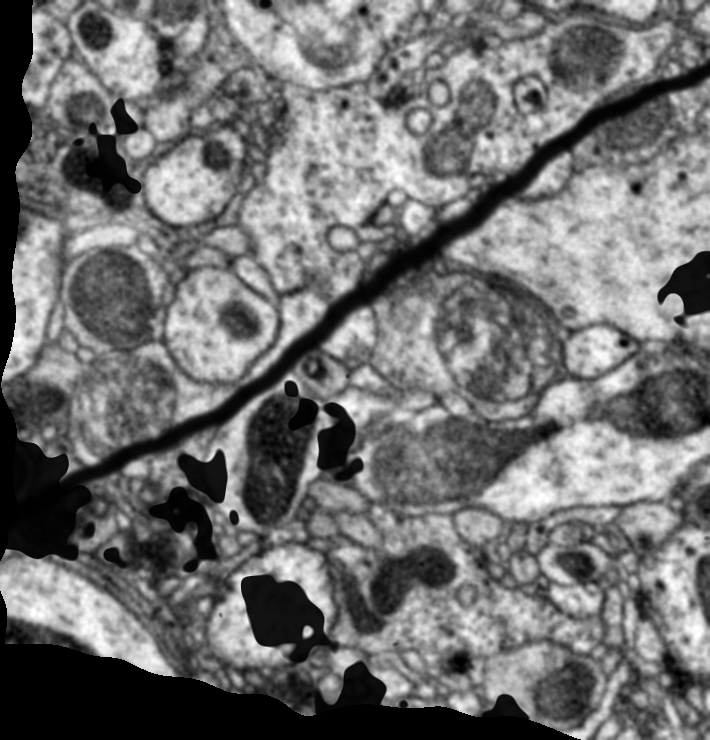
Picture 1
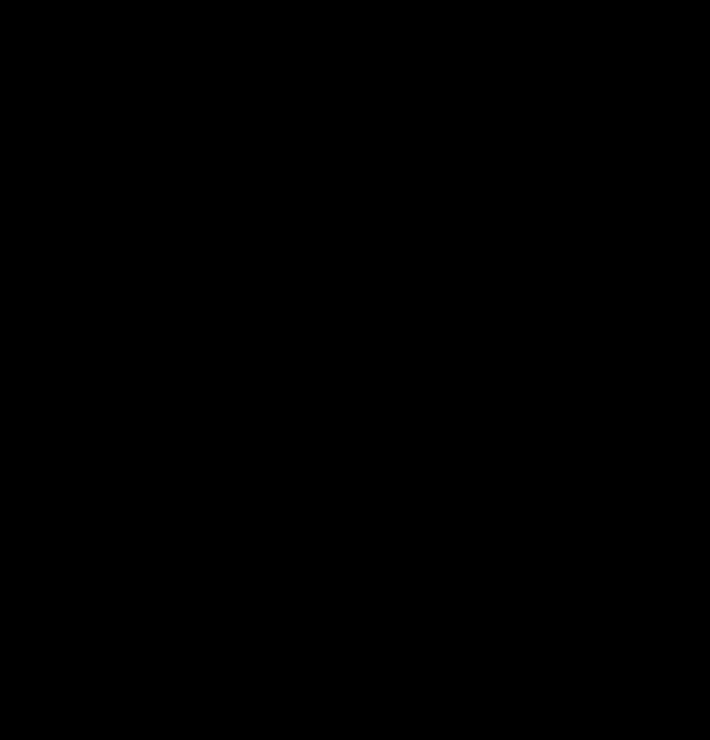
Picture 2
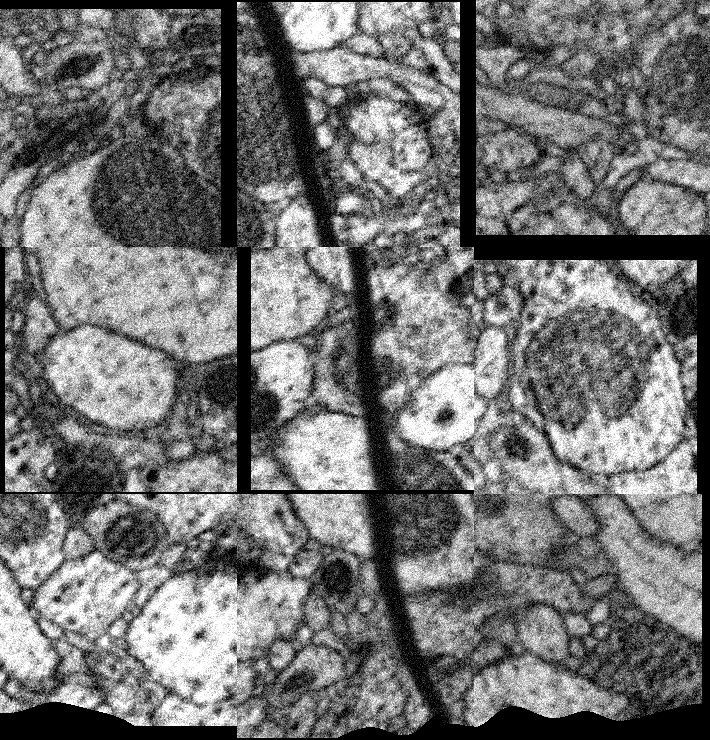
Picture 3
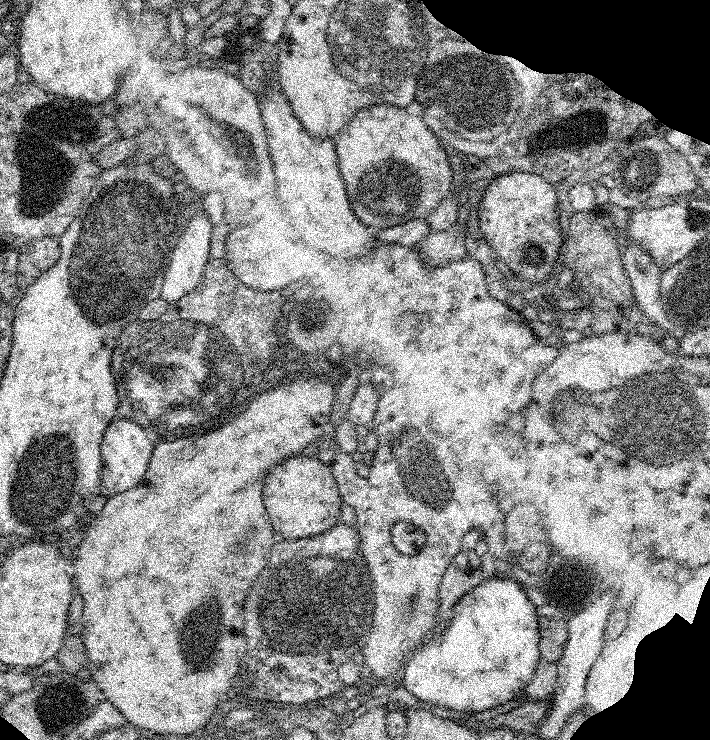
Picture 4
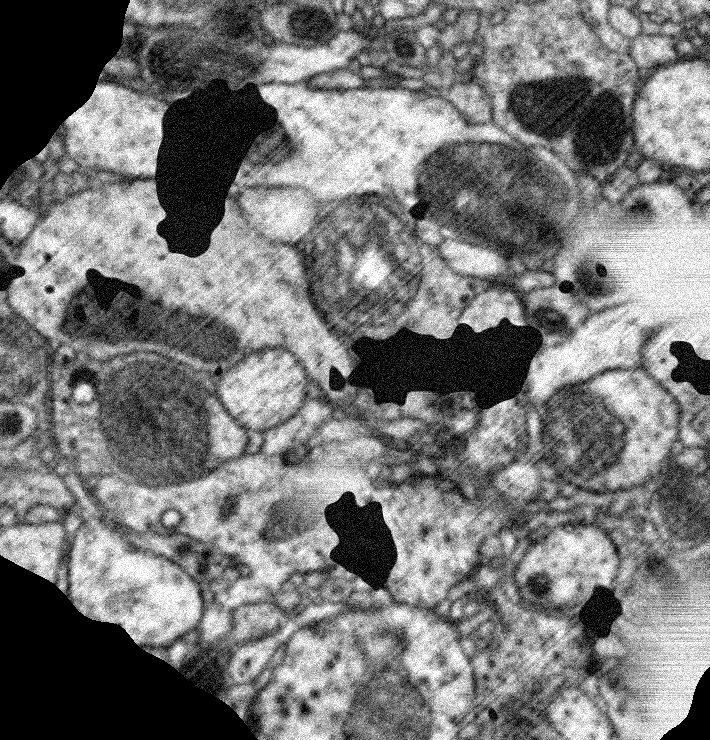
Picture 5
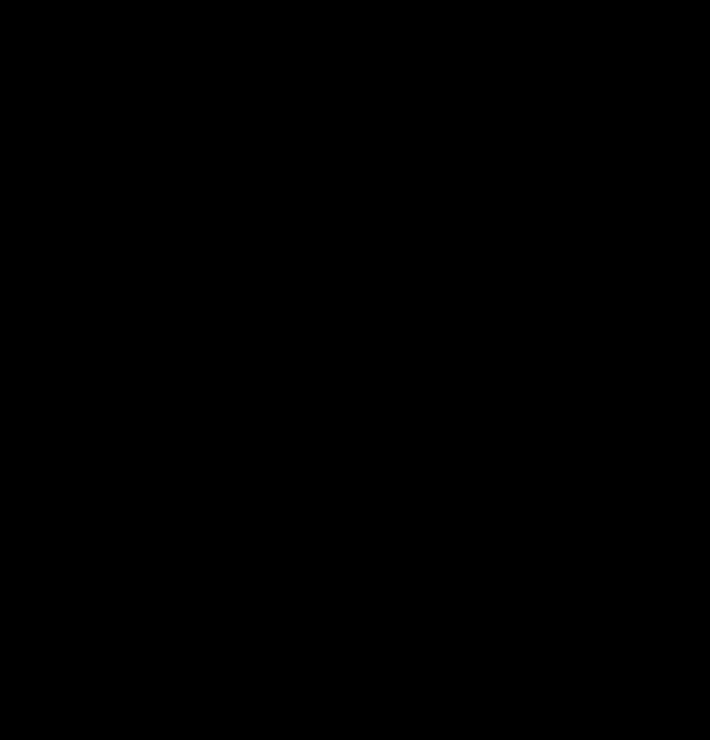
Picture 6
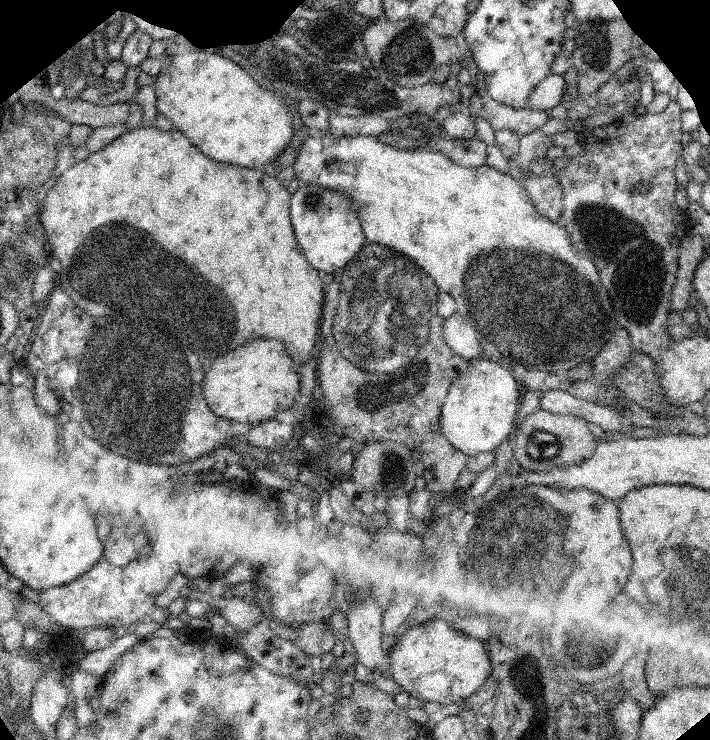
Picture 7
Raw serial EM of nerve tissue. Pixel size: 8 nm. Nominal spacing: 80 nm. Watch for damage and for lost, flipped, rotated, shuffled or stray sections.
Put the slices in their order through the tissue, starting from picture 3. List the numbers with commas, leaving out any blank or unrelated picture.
3, 7, 5, 4, 1

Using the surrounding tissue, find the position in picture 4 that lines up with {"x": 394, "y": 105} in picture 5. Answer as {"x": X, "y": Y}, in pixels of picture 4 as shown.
{"x": 28, "y": 329}

